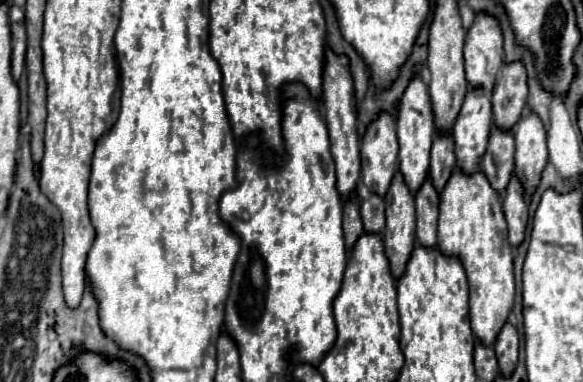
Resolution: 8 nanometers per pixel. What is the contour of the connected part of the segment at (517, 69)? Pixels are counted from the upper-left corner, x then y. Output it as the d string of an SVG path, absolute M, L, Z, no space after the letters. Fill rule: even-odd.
M522 61L504 63L500 79L492 91L492 111L494 121L500 129L508 131L524 113L528 97L528 75Z

